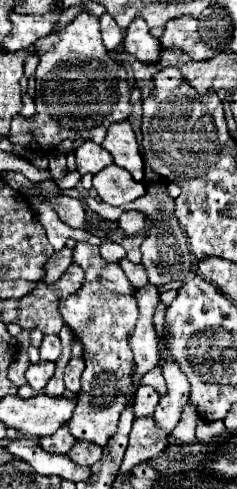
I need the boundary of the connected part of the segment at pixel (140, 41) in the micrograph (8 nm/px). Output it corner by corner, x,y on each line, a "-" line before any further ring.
136,18
128,28
126,28
126,36
124,36
124,50
132,56
136,56
136,60
140,62
156,62
160,60
160,40
154,38
150,34
148,24
144,22
144,18

